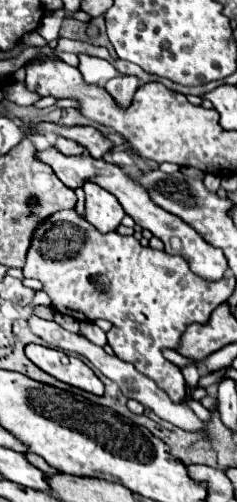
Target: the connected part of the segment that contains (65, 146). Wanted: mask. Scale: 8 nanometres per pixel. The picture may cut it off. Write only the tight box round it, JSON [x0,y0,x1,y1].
[54,138,84,156]

